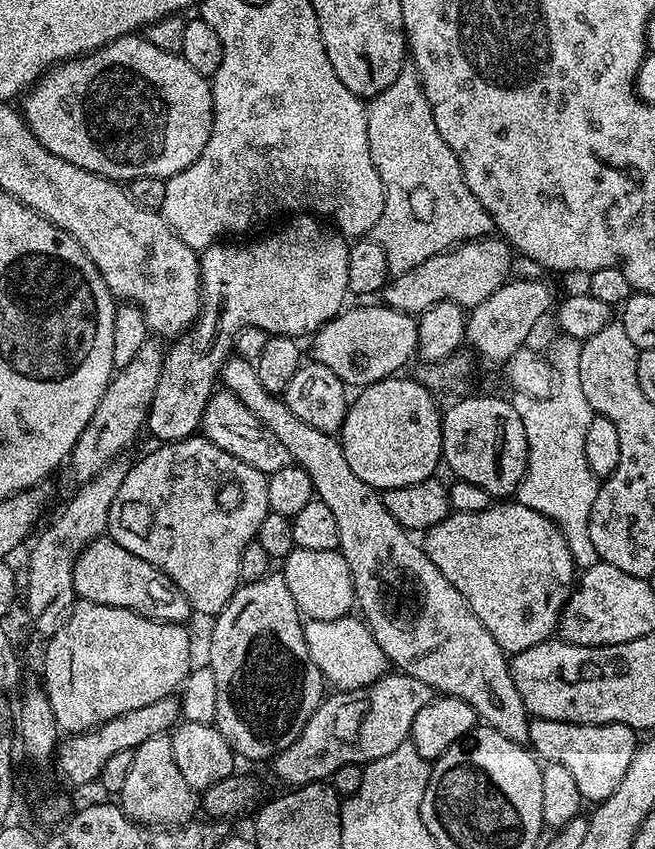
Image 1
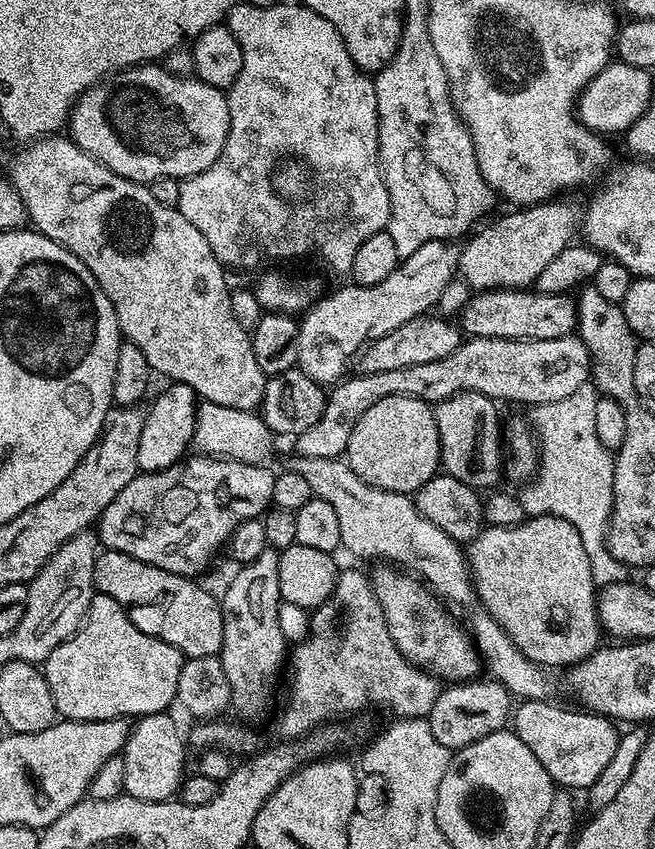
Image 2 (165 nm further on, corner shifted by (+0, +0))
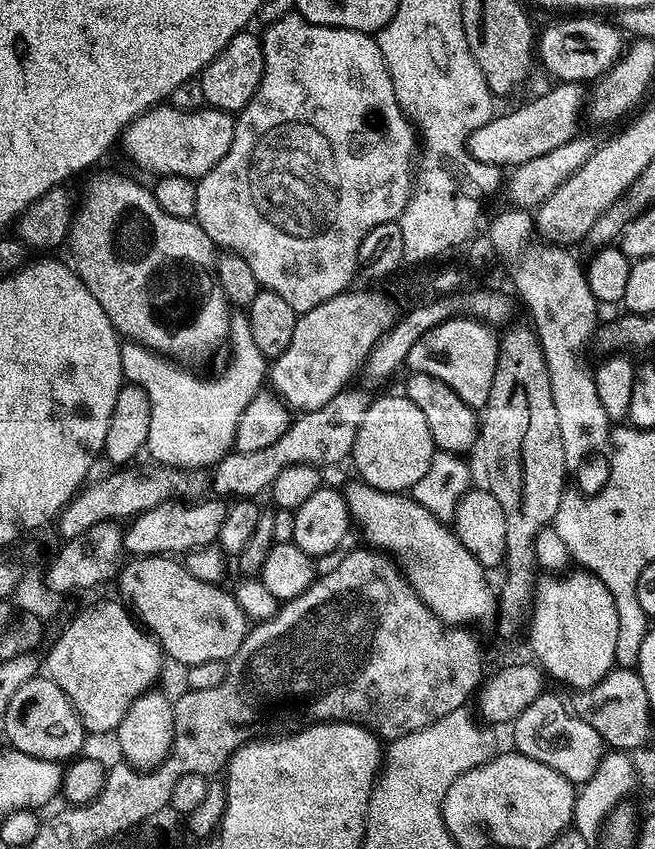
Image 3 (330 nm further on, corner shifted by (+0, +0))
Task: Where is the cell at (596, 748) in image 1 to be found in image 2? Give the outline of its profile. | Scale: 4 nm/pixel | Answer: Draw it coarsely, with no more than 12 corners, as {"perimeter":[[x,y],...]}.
{"perimeter":[[528,699],[516,737],[557,785],[591,789],[621,733],[609,717]]}

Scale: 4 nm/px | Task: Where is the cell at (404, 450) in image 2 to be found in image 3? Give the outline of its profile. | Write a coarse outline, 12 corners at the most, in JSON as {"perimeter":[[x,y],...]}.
{"perimeter":[[407,395],[375,397],[350,460],[400,494],[426,474],[426,414]]}

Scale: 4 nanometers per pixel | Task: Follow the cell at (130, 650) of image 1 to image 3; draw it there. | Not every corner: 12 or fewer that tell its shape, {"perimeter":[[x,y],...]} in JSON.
{"perimeter":[[120,604],[78,613],[47,675],[89,733],[115,733],[160,676],[159,643]]}

